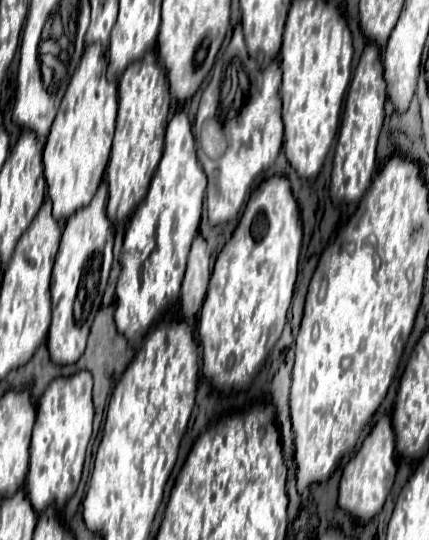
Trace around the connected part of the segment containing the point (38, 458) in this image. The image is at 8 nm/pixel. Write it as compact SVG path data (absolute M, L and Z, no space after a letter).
M82 370L76 372L74 376L60 376L54 378L44 394L38 400L38 416L32 432L32 444L30 444L30 472L26 478L26 494L28 500L32 502L36 512L42 512L48 506L64 508L66 500L76 492L80 476L82 476L82 466L84 466L84 456L86 456L86 446L90 442L92 434L92 418L94 418L94 406L92 406L92 374Z

